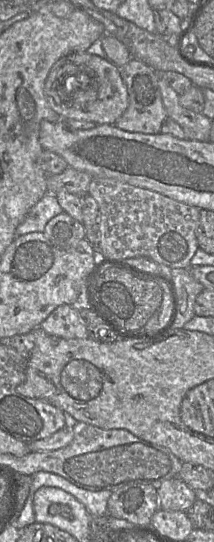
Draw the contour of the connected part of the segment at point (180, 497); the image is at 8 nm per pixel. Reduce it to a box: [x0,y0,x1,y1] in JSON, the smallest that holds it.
[157,477,196,512]

